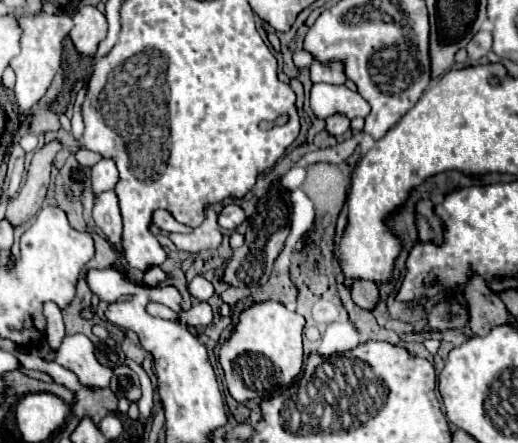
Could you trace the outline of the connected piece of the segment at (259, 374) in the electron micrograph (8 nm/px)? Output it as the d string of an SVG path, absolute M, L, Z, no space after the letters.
M278 301L254 303L240 313L232 335L222 343L218 353L228 391L238 403L250 399L268 399L302 371L302 329L304 317L296 311L288 311Z

